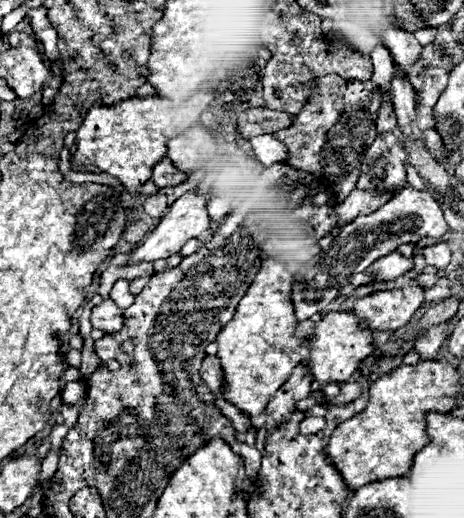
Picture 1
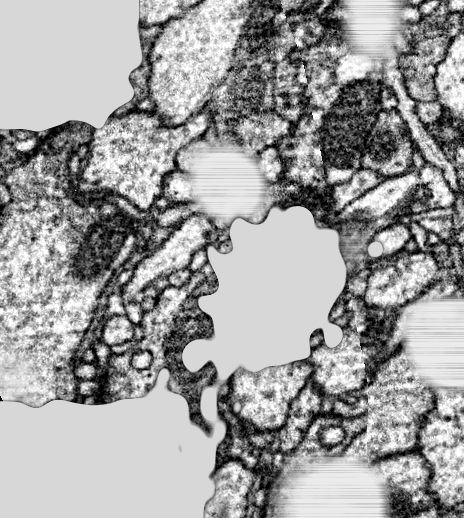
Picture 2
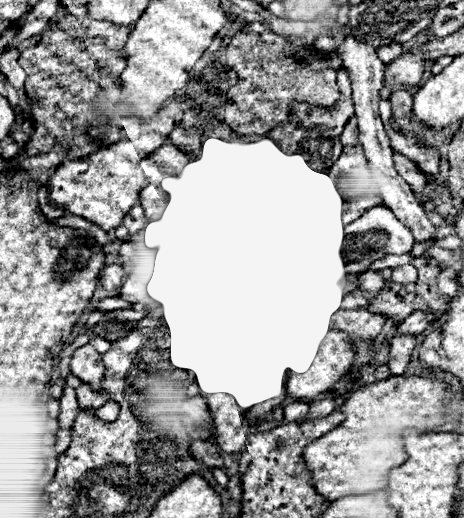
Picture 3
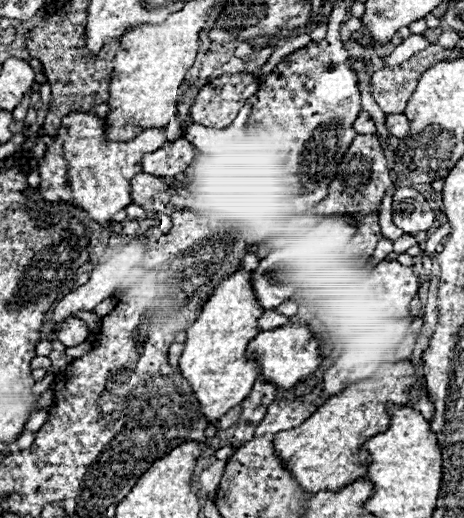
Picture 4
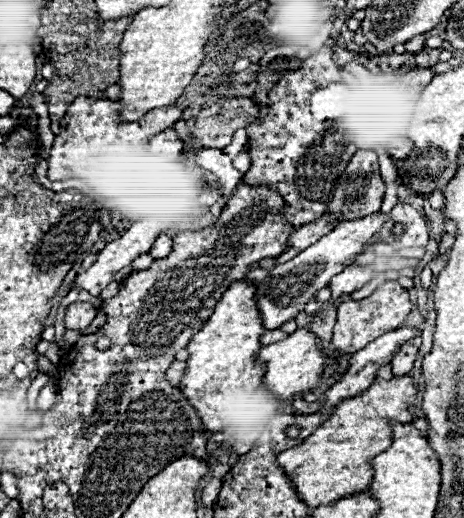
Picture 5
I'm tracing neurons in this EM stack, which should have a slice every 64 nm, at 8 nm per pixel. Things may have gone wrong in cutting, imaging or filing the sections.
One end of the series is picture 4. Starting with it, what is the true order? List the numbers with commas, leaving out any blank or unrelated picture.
4, 5, 2, 1, 3

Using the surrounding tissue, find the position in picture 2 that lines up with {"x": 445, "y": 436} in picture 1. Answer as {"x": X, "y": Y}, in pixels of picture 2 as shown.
{"x": 457, "y": 408}

